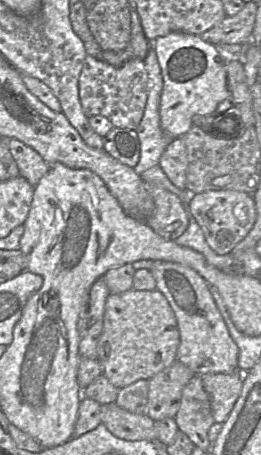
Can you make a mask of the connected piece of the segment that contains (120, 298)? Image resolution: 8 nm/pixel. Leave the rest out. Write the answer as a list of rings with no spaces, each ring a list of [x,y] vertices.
[[[130,289],[110,294],[104,309],[103,331],[98,341],[102,375],[121,389],[139,380],[149,380],[177,360],[180,335],[177,321],[165,296],[157,289]]]

